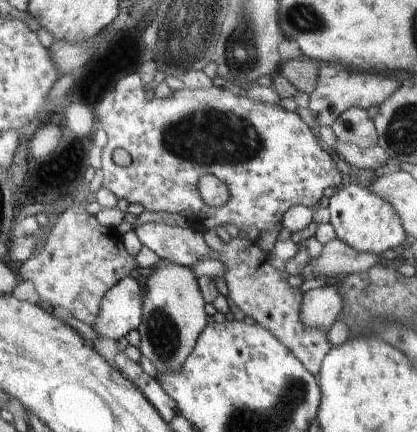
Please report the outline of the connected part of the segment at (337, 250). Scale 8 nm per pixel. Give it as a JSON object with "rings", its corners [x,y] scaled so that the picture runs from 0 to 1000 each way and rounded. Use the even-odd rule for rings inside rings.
{"rings":[[[801,551],[770,572],[770,581],[763,593],[741,600],[734,618],[734,632],[748,641],[748,637],[765,637],[767,627],[767,632],[777,632],[777,641],[799,639],[801,650],[808,634],[815,637],[815,632],[825,632],[835,637],[882,627],[892,613],[902,613],[902,609],[909,606],[921,606],[914,593],[859,586],[856,581],[849,581],[849,576],[839,576],[839,572],[835,572],[827,563],[820,563],[815,553]]]}

